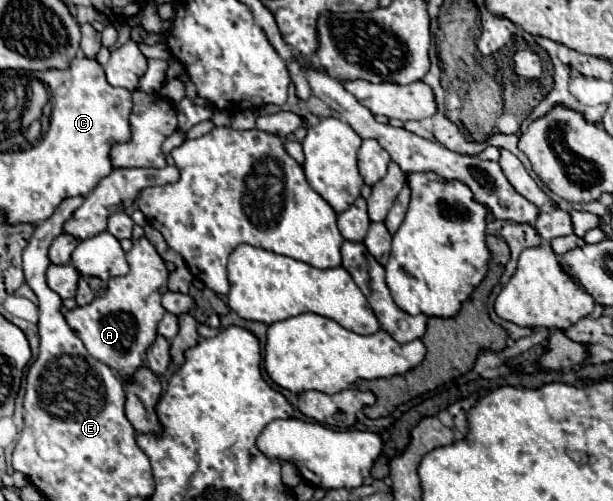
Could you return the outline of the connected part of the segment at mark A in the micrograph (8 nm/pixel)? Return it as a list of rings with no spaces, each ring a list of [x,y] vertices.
[[[147,237],[133,239],[133,247],[127,253],[127,263],[131,271],[125,277],[109,279],[107,289],[97,295],[89,305],[75,309],[61,307],[63,317],[83,341],[85,349],[95,359],[115,369],[121,381],[125,381],[129,373],[137,369],[137,365],[145,363],[145,349],[153,343],[153,337],[157,335],[157,325],[165,313],[161,305],[161,295],[167,291],[169,277],[165,261],[159,257]]]

